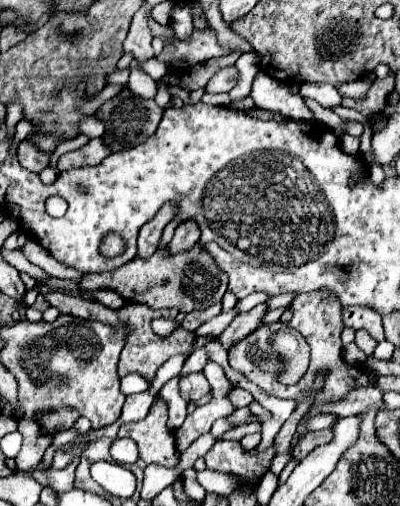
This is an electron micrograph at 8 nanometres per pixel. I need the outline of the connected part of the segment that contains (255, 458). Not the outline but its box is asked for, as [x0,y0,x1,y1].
[205,441,275,485]

